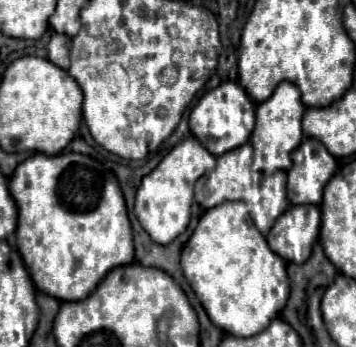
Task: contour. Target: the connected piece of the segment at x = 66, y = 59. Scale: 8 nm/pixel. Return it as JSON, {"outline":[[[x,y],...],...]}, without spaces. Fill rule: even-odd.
{"outline":[[[54,33],[48,43],[48,59],[60,69],[70,67],[70,37]]]}

